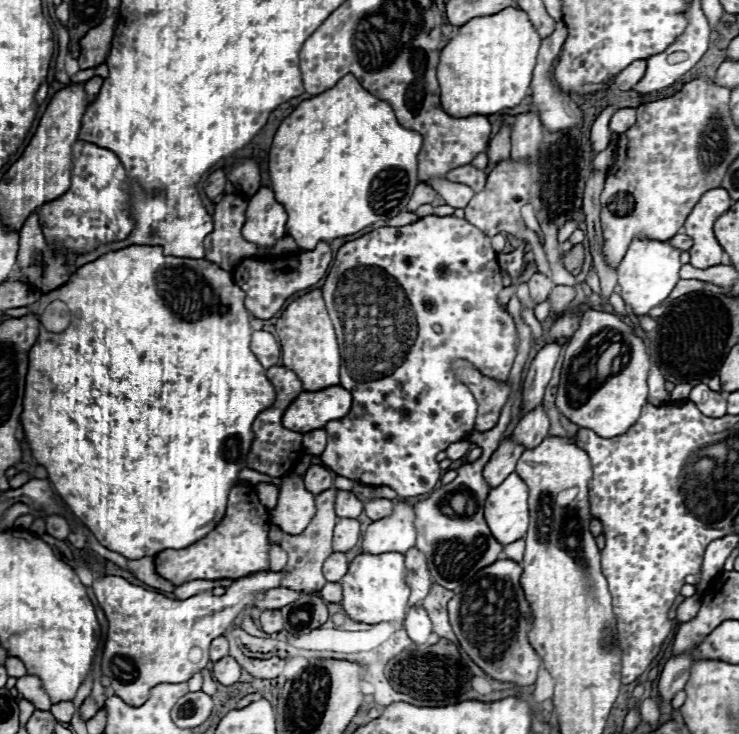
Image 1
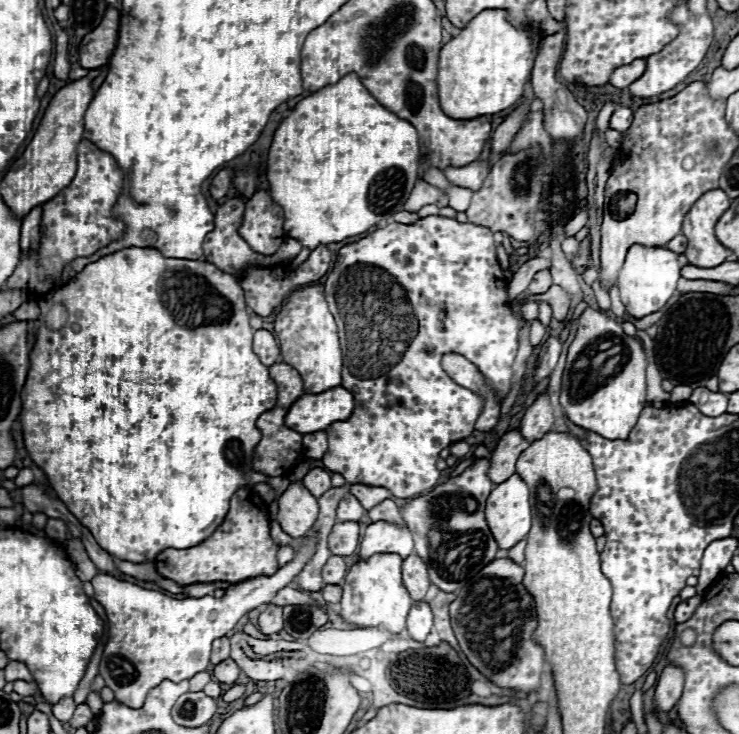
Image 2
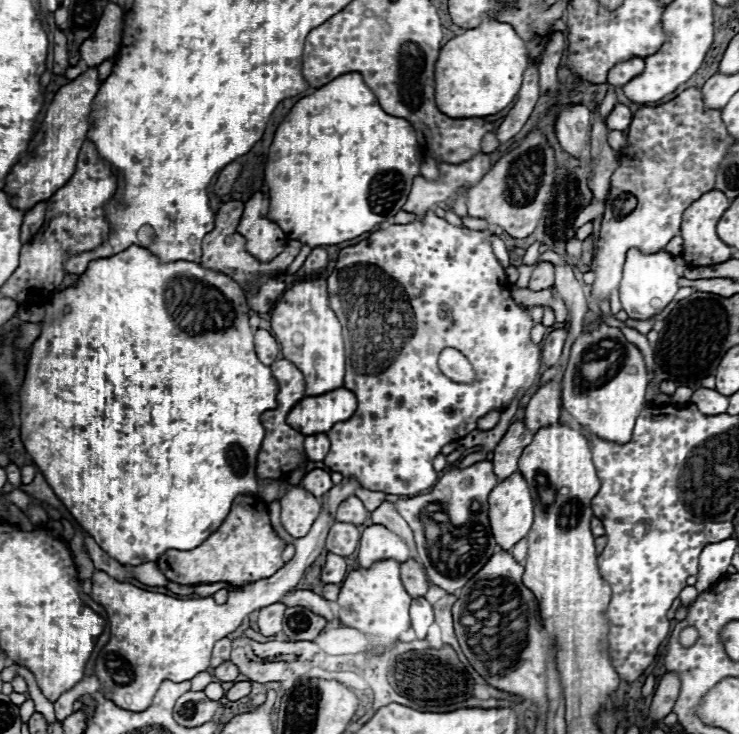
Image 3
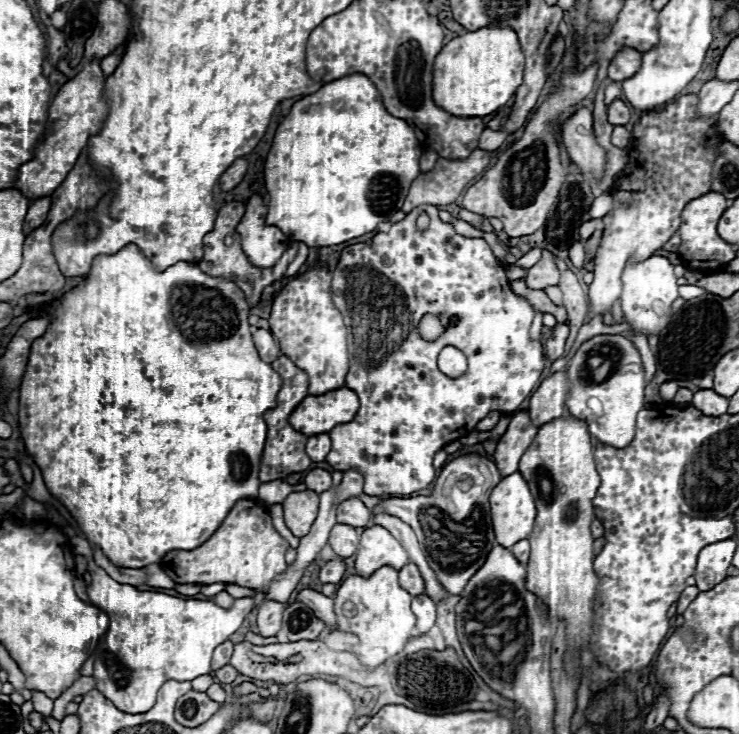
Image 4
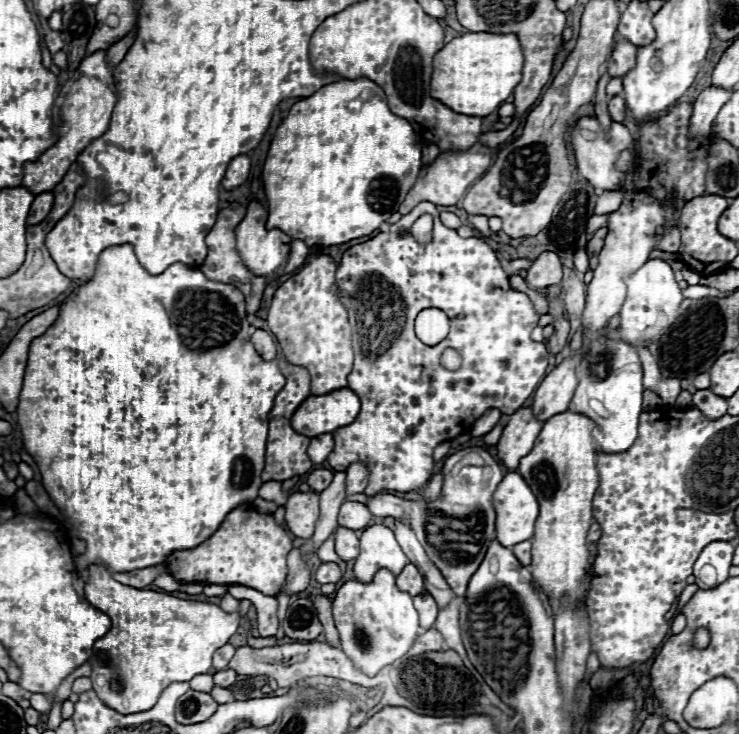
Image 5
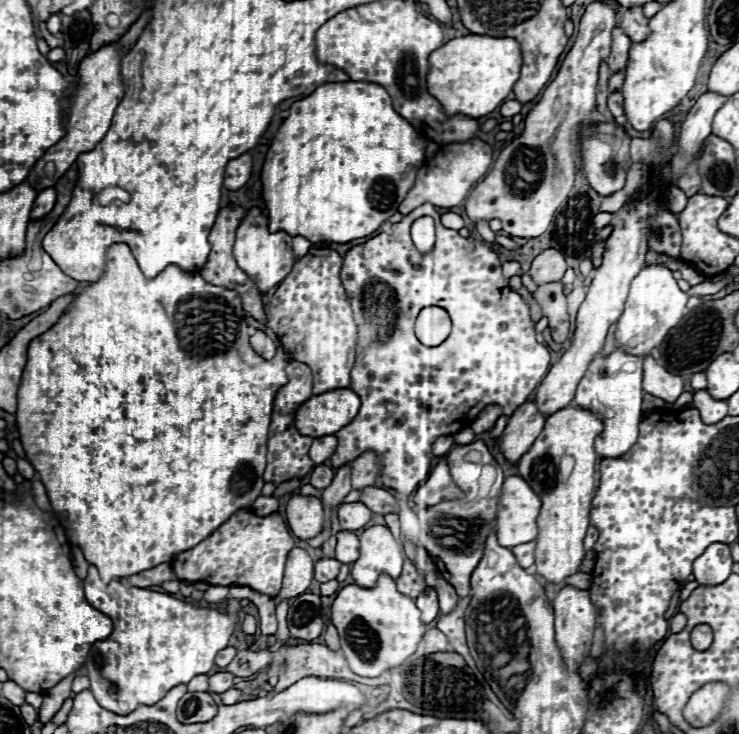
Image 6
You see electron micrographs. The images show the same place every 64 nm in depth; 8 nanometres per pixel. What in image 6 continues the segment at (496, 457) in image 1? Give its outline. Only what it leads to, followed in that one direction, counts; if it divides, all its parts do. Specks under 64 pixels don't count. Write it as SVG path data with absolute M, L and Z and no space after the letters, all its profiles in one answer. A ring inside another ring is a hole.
M524 402L510 416L500 442L500 450L510 464L518 464L518 460L530 450L530 446L544 428L544 420L546 418L538 414L534 402Z

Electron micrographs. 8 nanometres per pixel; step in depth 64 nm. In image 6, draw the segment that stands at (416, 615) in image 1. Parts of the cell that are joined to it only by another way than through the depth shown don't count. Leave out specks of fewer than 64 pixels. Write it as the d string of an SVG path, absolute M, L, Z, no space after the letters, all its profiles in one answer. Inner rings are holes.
M426 588L418 598L416 598L416 606L418 606L418 610L422 612L422 622L424 624L430 624L436 616L438 616L438 598L436 598L436 594L434 594L434 590L430 590L430 588Z

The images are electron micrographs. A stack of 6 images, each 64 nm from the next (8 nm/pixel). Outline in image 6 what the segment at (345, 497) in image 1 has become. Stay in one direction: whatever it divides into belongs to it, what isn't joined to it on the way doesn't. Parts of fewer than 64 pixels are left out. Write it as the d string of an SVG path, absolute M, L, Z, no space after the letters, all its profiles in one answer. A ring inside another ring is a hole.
M362 502L342 504L338 510L338 520L342 530L360 530L364 528L372 518L372 512Z

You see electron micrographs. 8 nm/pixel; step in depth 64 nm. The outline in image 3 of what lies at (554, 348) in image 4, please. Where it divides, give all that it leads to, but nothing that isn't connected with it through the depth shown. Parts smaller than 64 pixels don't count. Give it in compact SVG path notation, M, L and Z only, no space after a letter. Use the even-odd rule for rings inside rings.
M562 328L554 330L550 336L544 338L544 342L542 342L542 356L540 356L540 362L542 362L544 368L550 368L550 366L558 364L564 340L566 340L566 330L562 330Z

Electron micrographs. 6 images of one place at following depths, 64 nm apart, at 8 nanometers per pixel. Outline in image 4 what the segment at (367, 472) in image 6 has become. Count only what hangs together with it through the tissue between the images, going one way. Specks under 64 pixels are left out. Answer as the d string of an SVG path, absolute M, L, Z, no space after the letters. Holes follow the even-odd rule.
M348 470L342 478L342 482L336 486L336 494L334 494L334 504L340 504L352 496L362 494L362 474L358 474L356 470Z

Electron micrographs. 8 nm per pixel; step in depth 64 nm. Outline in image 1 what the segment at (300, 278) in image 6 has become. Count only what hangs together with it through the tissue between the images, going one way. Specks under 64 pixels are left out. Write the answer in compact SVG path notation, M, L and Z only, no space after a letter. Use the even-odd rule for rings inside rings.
M312 290L306 296L288 304L288 308L278 318L276 330L282 346L282 364L288 370L296 372L304 390L322 390L340 382L340 350L320 290Z

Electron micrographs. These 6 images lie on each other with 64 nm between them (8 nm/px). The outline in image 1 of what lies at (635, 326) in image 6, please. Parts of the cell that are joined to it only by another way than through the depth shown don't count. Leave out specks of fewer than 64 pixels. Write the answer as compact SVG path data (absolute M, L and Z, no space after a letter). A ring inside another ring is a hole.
M634 238L628 246L628 252L624 254L622 262L618 264L618 284L622 286L622 298L632 308L634 314L642 316L648 314L654 306L660 306L672 288L678 282L678 270L680 270L680 254L682 250L674 248L670 240L650 240L650 238Z

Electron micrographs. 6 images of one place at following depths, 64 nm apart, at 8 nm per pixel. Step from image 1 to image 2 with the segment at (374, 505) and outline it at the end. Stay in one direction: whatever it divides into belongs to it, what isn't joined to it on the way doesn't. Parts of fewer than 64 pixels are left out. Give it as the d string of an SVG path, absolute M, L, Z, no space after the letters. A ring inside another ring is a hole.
M388 498L388 500L382 500L380 504L376 504L374 508L368 510L368 516L372 518L372 522L378 522L378 520L386 520L386 522L398 522L402 524L402 516L400 516L400 508Z

